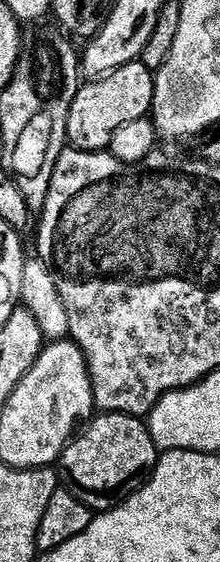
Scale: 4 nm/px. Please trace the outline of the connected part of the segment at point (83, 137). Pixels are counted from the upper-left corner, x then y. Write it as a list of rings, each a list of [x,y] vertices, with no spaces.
[[[142,60],[130,61],[112,73],[80,84],[67,116],[67,145],[86,153],[110,150],[113,135],[117,135],[125,123],[142,121],[150,114],[154,90],[154,72],[145,67]]]

